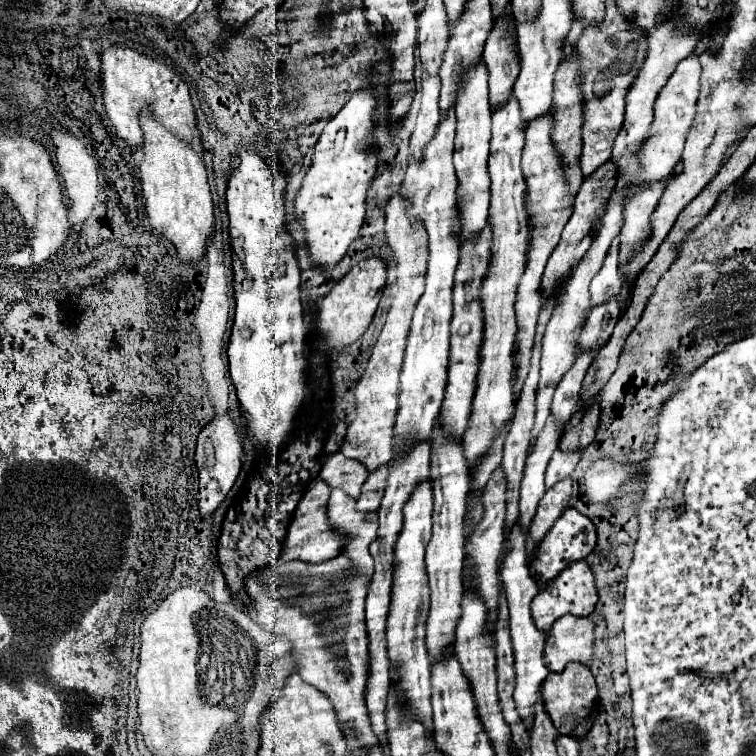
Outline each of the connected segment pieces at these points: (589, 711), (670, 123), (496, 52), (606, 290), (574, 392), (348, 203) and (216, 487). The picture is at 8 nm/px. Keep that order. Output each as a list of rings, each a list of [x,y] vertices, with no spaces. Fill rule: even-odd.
[[[568,663],[560,675],[548,673],[548,677],[540,685],[540,695],[542,695],[542,703],[546,707],[546,713],[550,715],[554,727],[562,735],[572,735],[572,737],[586,735],[598,715],[596,681],[594,681],[590,669],[582,663]]]
[[[690,55],[682,63],[678,63],[674,75],[668,79],[666,87],[660,91],[656,105],[654,105],[654,123],[650,131],[646,133],[644,141],[640,143],[642,147],[638,149],[638,159],[642,163],[642,171],[638,177],[638,185],[648,185],[648,183],[658,183],[658,181],[668,181],[670,175],[674,173],[676,163],[682,157],[684,141],[688,135],[688,129],[694,121],[696,115],[696,99],[698,99],[698,79],[700,79],[700,63],[696,55]]]
[[[496,19],[490,37],[484,47],[484,65],[488,69],[488,89],[490,89],[490,109],[502,107],[510,99],[512,87],[518,77],[516,63],[516,39],[510,33],[514,27],[512,19]]]
[[[614,239],[602,269],[598,271],[598,275],[590,283],[590,307],[588,307],[582,323],[586,321],[586,317],[590,315],[590,311],[594,307],[598,307],[602,303],[608,303],[610,299],[618,297],[622,287],[624,287],[624,281],[618,275],[618,247],[620,247],[620,243],[618,243],[618,239]]]
[[[590,351],[578,355],[576,363],[570,367],[570,371],[562,377],[562,383],[556,387],[554,401],[552,401],[552,415],[558,415],[562,421],[568,421],[578,407],[582,379],[584,379],[592,359],[594,359],[594,353],[590,353]]]
[[[366,87],[356,91],[346,107],[326,123],[316,143],[312,165],[296,195],[294,217],[300,221],[312,265],[318,269],[334,267],[346,255],[350,243],[358,237],[358,231],[364,223],[366,193],[376,175],[378,155],[374,153],[372,133],[374,107],[374,89]]]
[[[228,413],[218,415],[212,423],[208,423],[202,429],[198,437],[198,445],[196,445],[196,467],[200,473],[200,501],[198,501],[200,519],[208,519],[230,493],[242,467],[240,455],[242,455],[240,435],[238,435],[234,419]]]

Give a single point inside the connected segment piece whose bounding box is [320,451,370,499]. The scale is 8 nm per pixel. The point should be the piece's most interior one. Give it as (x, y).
(347, 474)

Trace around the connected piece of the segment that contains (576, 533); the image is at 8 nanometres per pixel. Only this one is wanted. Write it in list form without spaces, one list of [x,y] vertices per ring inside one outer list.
[[[566,509],[562,513],[562,517],[554,523],[554,527],[546,533],[546,537],[538,543],[538,551],[534,553],[534,559],[530,563],[530,571],[540,583],[548,583],[560,571],[564,571],[570,563],[588,557],[592,553],[594,545],[596,545],[594,523],[588,517],[584,517],[582,513],[578,513],[576,509]]]

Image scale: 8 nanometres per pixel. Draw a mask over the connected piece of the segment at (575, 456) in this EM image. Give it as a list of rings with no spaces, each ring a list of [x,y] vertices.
[[[554,451],[550,463],[548,463],[548,469],[546,469],[546,489],[554,487],[558,481],[566,479],[572,475],[574,467],[578,465],[580,461],[580,451],[576,453],[564,453],[564,451]]]

